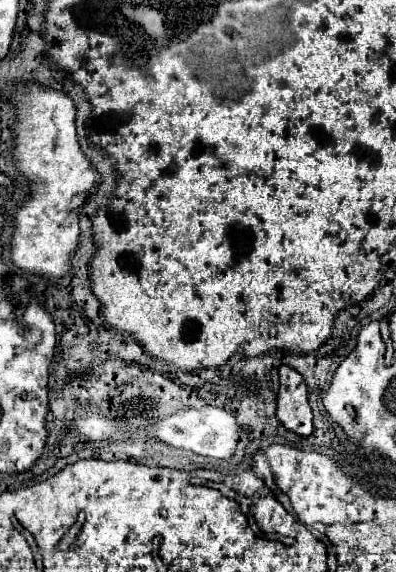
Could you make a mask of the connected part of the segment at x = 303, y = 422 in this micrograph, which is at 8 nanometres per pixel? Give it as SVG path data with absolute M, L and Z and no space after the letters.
M280 366L280 388L278 388L278 406L276 406L276 418L280 424L298 434L298 436L310 436L312 426L312 408L308 404L308 390L300 376L290 366Z

